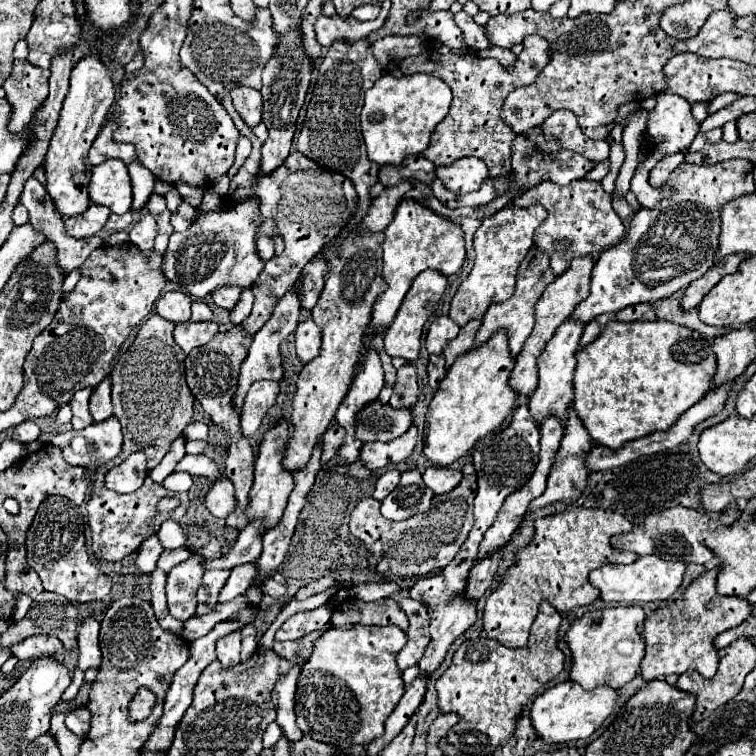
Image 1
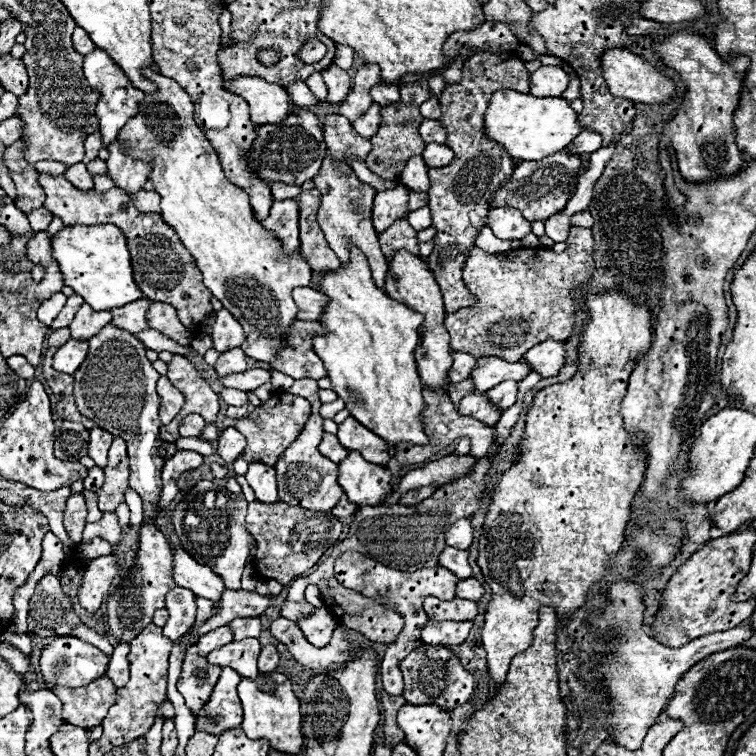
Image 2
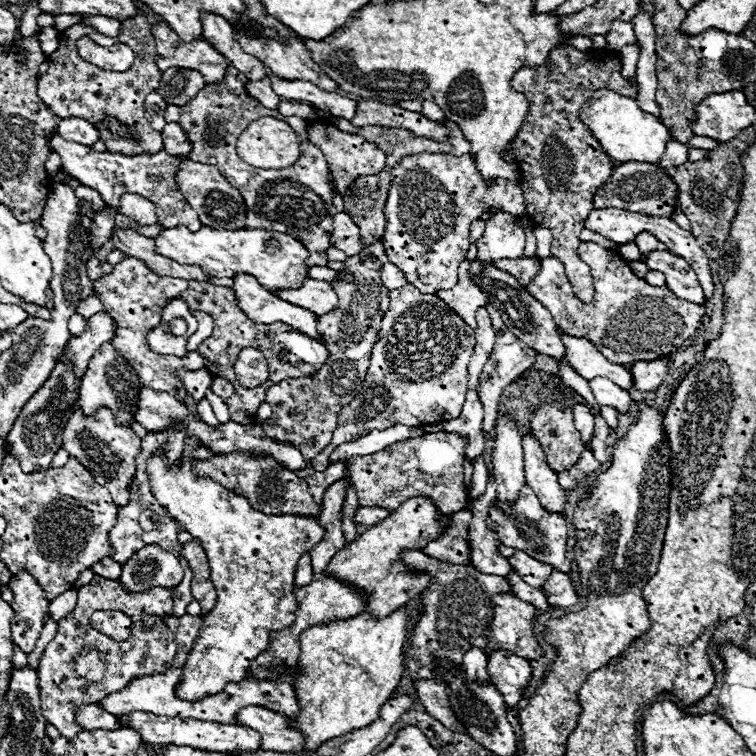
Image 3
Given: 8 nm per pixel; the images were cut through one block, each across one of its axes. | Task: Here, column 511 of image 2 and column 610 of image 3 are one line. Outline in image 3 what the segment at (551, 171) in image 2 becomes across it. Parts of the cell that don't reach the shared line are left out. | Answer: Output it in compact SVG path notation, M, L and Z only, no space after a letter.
M624 162L618 164L616 172L612 172L612 180L596 192L594 200L596 208L616 208L624 206L626 210L646 214L646 216L662 216L672 218L676 206L678 206L678 186L676 182L654 164L640 164L640 162Z

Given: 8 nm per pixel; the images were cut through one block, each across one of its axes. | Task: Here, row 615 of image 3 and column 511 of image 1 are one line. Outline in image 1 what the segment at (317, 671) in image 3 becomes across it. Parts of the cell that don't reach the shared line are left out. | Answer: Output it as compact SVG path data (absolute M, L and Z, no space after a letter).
M504 332L494 334L488 344L474 348L470 354L466 352L452 364L428 406L424 456L434 466L452 466L454 462L458 462L474 448L480 438L494 432L512 412L516 402L516 394L508 386L512 368L514 360L508 354Z

